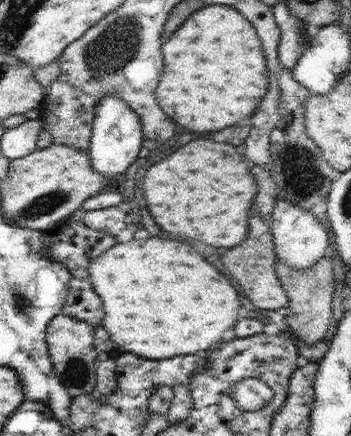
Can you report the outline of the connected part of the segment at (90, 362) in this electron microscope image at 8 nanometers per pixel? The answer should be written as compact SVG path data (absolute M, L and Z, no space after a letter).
M63 312L53 317L47 326L46 342L51 362L53 362L57 377L72 398L91 393L96 389L95 359L97 359L97 352L93 344L95 341L93 335L95 335L93 325L85 320L73 318L69 314L63 314Z

